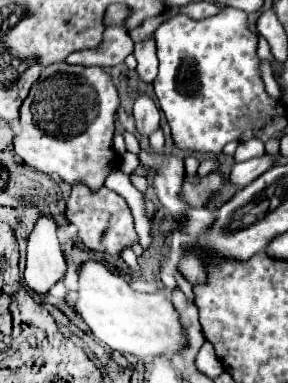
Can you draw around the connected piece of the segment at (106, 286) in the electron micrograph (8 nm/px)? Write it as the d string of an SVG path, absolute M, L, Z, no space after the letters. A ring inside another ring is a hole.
M88 260L80 266L78 282L80 282L78 300L74 308L90 326L94 336L104 344L108 344L112 350L118 350L122 354L134 354L138 358L148 358L148 356L162 356L166 352L178 354L184 348L184 336L182 336L182 326L178 322L178 312L162 294L146 294L146 292L132 290L124 276L112 272L108 266L96 260Z

